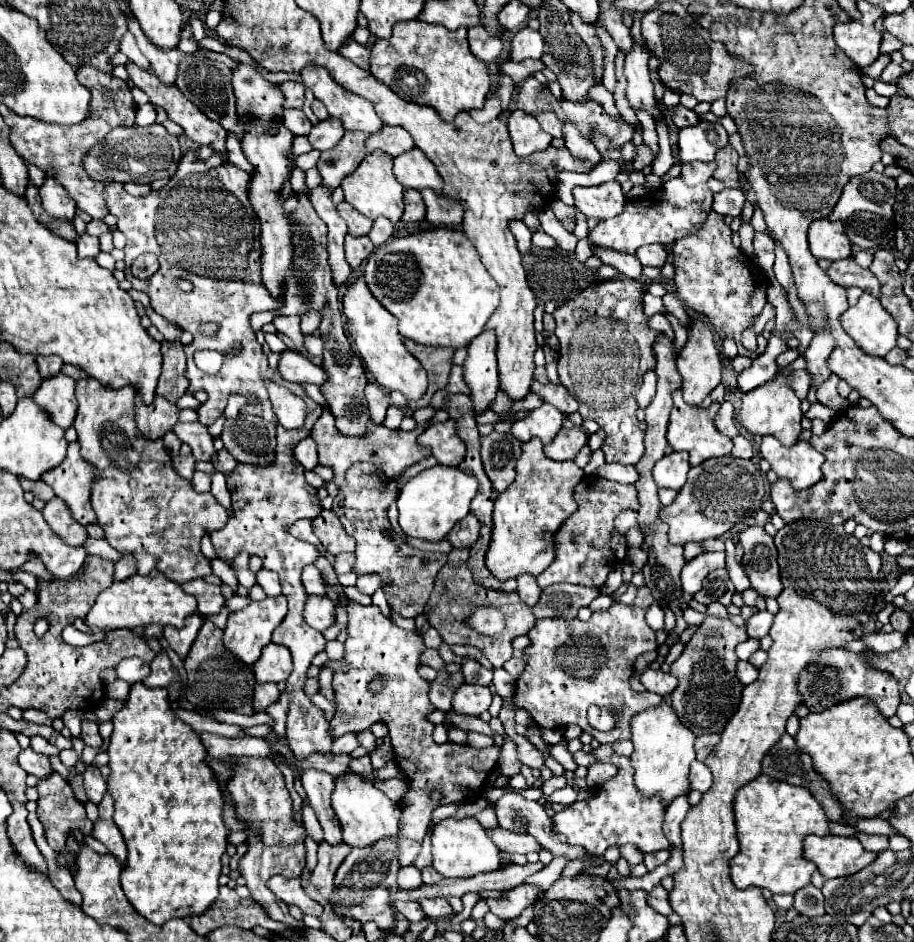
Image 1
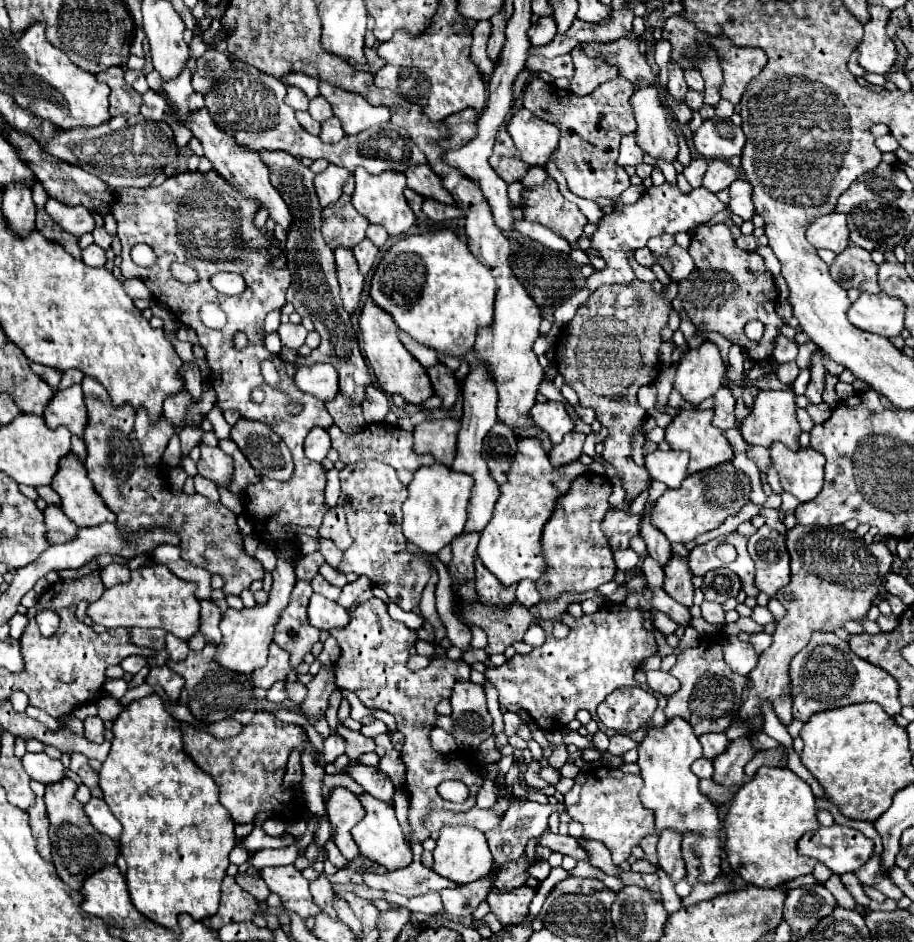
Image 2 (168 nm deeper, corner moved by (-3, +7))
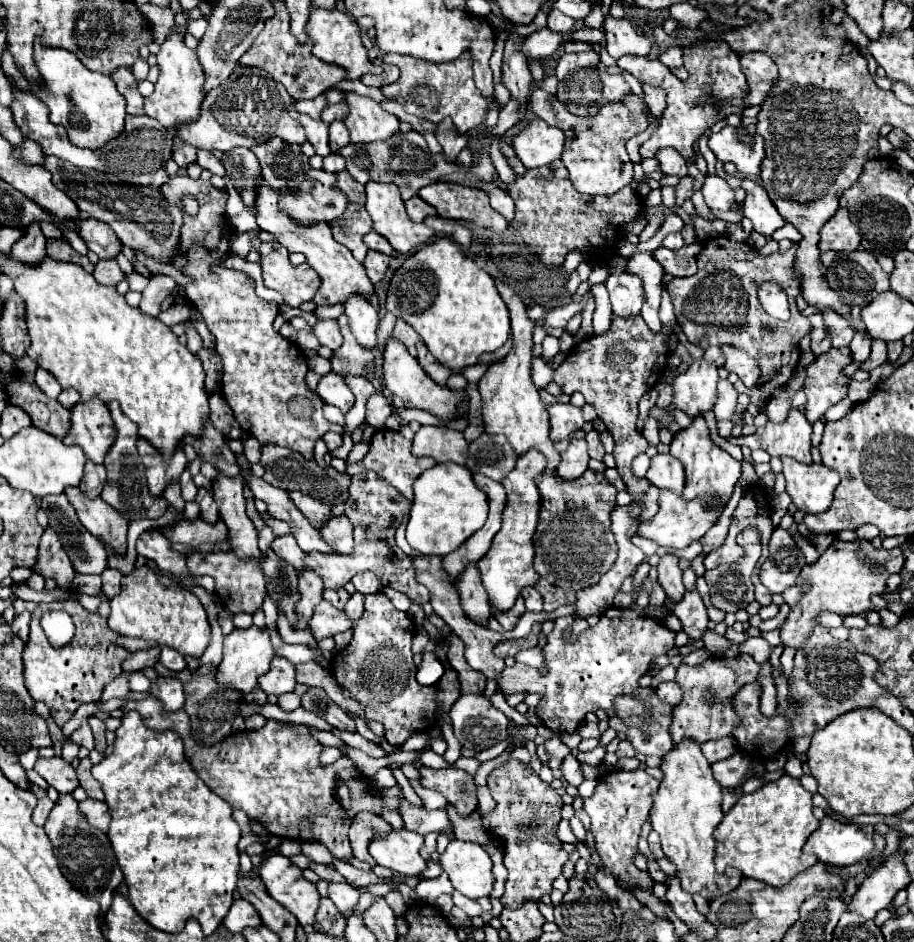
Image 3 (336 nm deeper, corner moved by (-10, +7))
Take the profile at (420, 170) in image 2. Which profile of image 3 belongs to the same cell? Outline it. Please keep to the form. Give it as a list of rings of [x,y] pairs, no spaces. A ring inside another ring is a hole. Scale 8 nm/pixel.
[[[434,182],[424,186],[418,196],[434,206],[444,218],[472,222],[496,234],[502,234],[508,228],[508,220],[492,210],[488,196],[478,188],[468,188],[452,182]]]

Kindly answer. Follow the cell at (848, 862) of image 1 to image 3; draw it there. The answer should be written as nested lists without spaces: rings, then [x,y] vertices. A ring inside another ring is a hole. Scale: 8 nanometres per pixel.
[[[830,816],[820,820],[818,830],[804,844],[804,852],[814,854],[820,862],[850,866],[874,850],[874,826],[842,824]]]

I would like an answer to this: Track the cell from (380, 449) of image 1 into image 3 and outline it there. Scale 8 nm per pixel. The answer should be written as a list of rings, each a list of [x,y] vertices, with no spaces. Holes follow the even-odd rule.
[[[380,428],[380,430],[376,430],[376,434],[372,436],[372,440],[370,440],[370,450],[368,450],[368,454],[364,456],[364,460],[362,462],[358,462],[358,464],[348,464],[348,468],[346,468],[346,472],[350,474],[350,476],[354,476],[354,474],[358,474],[358,472],[376,472],[378,476],[382,476],[382,480],[386,480],[390,486],[394,486],[404,498],[408,498],[408,500],[412,500],[414,496],[412,496],[412,484],[414,484],[414,480],[424,472],[424,470],[428,470],[428,468],[432,468],[436,462],[432,460],[432,458],[414,458],[412,456],[412,452],[410,452],[410,442],[404,438],[404,436],[400,436],[398,432],[394,432],[394,430],[388,430],[388,428]]]

